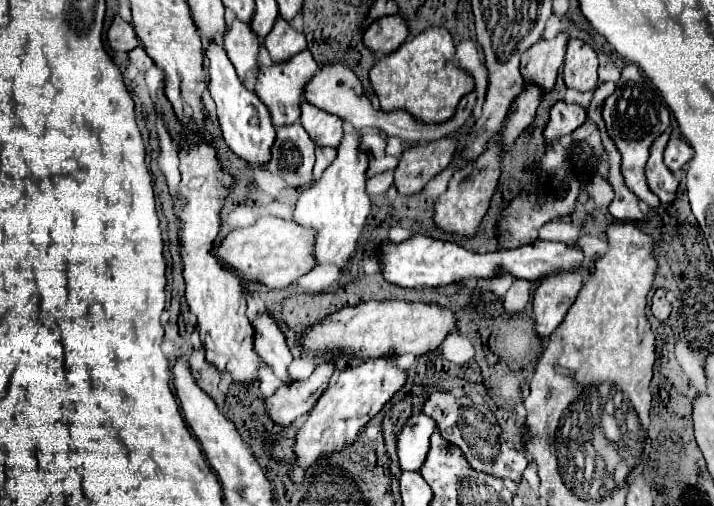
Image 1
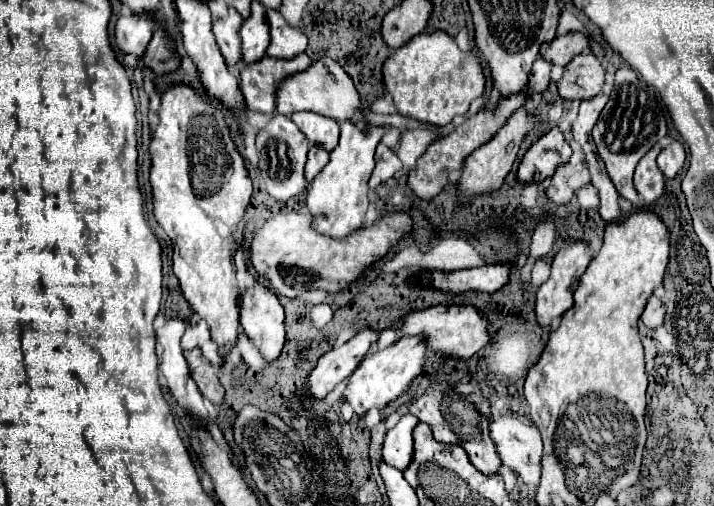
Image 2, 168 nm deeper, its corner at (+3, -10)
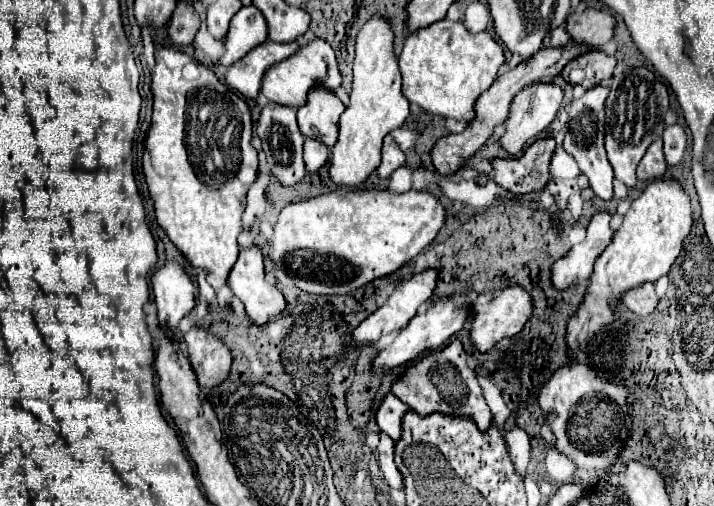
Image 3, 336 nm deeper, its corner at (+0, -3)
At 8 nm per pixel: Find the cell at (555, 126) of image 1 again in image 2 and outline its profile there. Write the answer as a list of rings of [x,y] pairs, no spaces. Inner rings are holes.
[[[559,129],[549,131],[541,139],[537,139],[529,151],[525,153],[519,171],[517,181],[527,183],[543,183],[545,179],[553,177],[555,169],[563,163],[567,163],[571,157],[571,147],[565,141],[563,133]]]

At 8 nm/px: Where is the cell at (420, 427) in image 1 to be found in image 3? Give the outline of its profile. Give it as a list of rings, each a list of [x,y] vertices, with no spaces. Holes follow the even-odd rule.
[[[386,394],[384,402],[380,404],[380,408],[376,410],[376,422],[380,426],[382,432],[386,432],[394,442],[400,440],[400,432],[402,432],[402,418],[408,412],[408,404],[404,404],[400,398]]]

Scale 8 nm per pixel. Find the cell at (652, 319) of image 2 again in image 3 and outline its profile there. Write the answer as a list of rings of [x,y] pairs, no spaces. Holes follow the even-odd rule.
[[[642,284],[622,296],[622,304],[626,304],[638,316],[650,316],[658,306],[658,296],[654,292],[654,284]]]

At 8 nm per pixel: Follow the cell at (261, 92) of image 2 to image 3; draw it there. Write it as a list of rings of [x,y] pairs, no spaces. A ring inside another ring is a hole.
[[[266,40],[264,44],[250,50],[244,58],[240,58],[240,62],[234,62],[230,66],[230,72],[226,76],[226,84],[236,94],[240,94],[248,100],[256,100],[260,94],[260,86],[262,86],[262,78],[264,78],[266,70],[272,68],[274,64],[286,60],[288,56],[296,54],[298,50],[300,50],[298,42],[276,44],[276,42]]]

